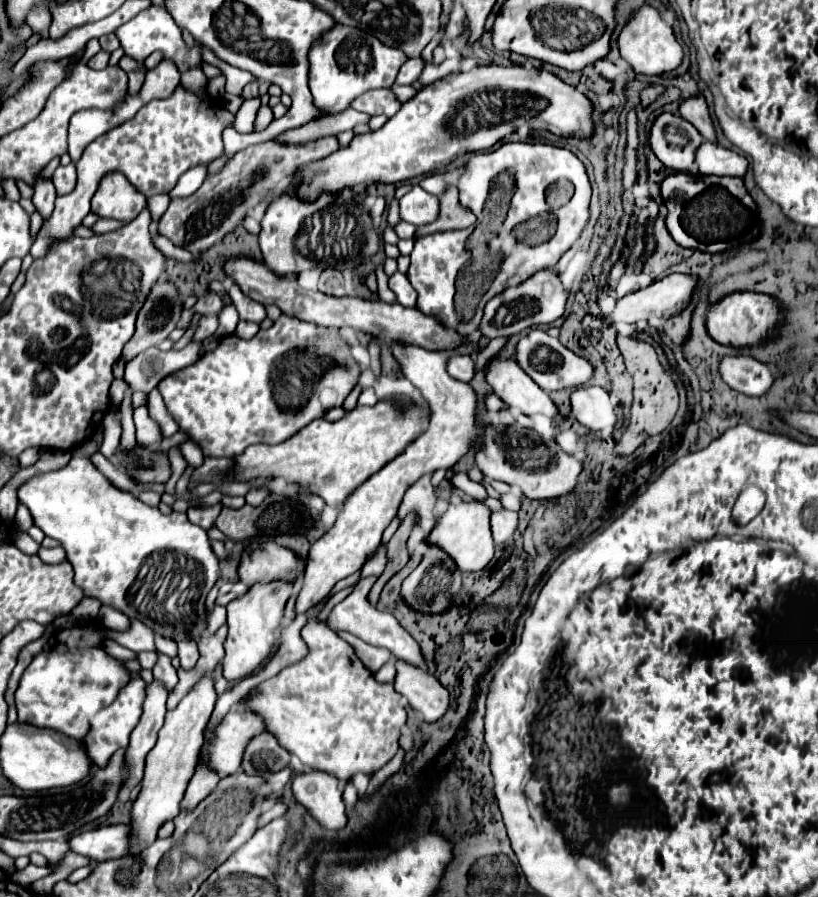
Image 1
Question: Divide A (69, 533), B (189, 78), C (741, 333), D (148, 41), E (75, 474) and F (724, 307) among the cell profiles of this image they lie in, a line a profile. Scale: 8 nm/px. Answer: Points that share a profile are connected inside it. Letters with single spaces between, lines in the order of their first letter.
A E
B
C F
D

